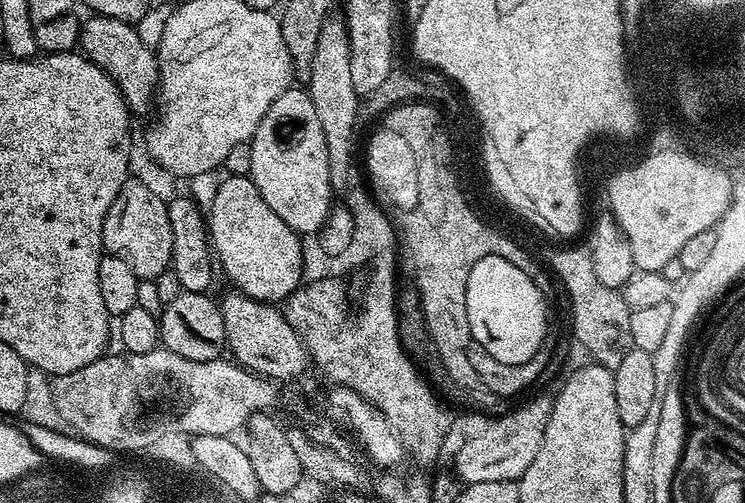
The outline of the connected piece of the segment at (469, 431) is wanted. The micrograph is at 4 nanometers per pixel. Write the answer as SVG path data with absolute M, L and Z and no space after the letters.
M542 396L502 416L492 417L480 410L457 415L448 427L443 453L452 456L452 462L456 466L455 475L465 485L507 480L518 482L524 477L526 470L530 470L530 464L534 462L534 457L542 446L546 422L551 413L551 399Z

